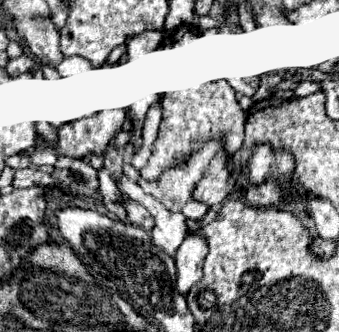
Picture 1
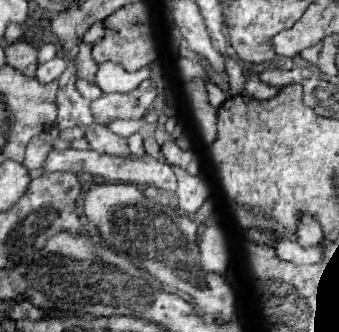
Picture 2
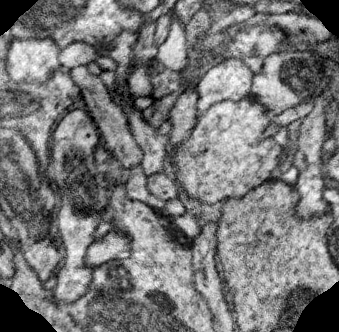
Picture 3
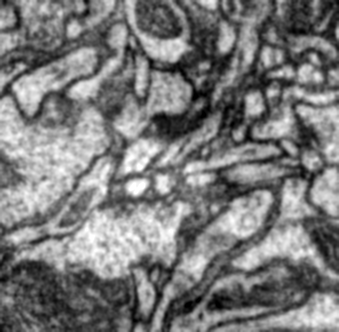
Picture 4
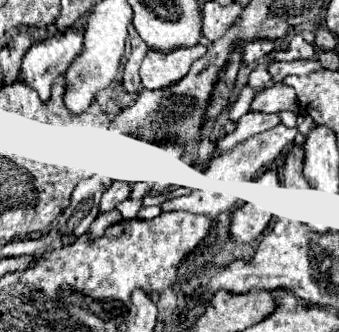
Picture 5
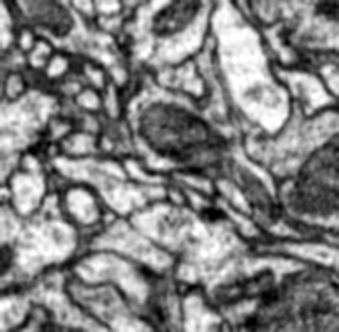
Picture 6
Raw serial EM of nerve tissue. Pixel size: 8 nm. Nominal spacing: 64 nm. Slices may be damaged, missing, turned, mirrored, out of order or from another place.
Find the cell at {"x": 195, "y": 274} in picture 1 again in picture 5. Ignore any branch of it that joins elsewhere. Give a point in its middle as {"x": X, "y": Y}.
{"x": 137, "y": 331}

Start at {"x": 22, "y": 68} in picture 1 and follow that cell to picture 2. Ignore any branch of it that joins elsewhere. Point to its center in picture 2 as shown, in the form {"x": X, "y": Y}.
{"x": 46, "y": 73}

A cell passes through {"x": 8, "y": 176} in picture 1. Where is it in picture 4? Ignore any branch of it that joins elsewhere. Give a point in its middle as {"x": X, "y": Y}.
{"x": 310, "y": 162}

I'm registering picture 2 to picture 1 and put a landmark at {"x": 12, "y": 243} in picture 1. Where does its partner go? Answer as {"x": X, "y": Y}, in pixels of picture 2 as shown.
{"x": 26, "y": 230}

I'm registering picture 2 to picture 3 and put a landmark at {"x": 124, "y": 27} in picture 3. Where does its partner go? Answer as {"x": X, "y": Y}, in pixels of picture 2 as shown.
{"x": 57, "y": 100}

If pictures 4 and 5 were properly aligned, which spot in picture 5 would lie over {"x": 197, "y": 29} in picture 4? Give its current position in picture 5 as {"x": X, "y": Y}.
{"x": 193, "y": 15}

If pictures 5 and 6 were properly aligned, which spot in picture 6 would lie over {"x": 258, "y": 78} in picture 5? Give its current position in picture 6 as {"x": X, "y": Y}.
{"x": 82, "y": 96}

